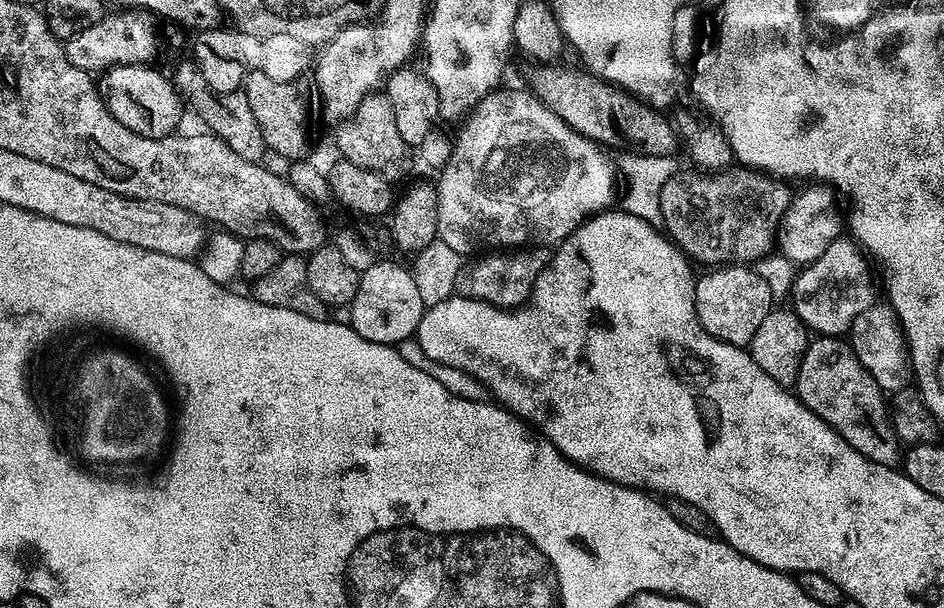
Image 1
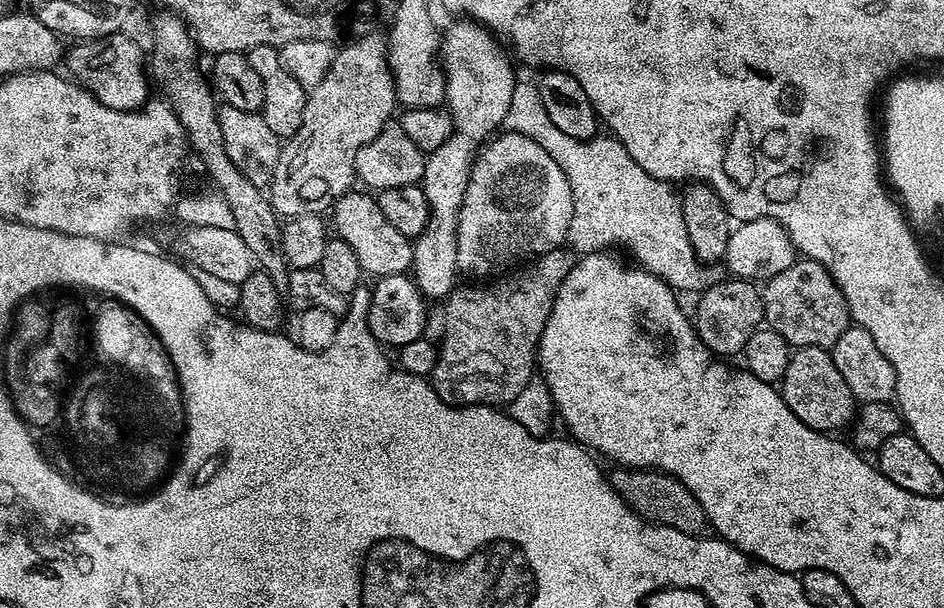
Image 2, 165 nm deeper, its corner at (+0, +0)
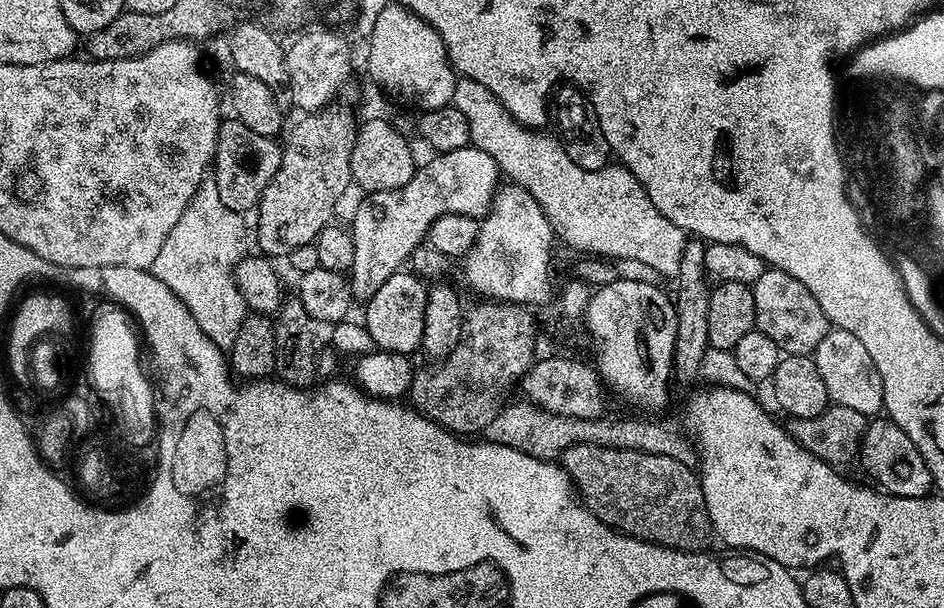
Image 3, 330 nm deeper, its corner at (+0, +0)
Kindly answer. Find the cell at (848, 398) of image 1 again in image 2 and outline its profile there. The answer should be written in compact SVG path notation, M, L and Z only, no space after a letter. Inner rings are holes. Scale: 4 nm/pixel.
M818 346L795 349L778 391L797 418L819 432L839 433L836 432L839 428L847 429L857 419L857 398L850 386L846 386L846 378L842 378L838 366L834 366L834 358L829 349Z

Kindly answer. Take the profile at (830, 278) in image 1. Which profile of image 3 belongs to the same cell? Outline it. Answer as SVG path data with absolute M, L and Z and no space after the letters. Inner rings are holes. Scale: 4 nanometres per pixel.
M771 266L765 267L751 289L754 294L755 331L766 334L766 338L774 338L781 353L811 356L818 342L826 338L830 327L822 306L818 306L818 298L814 298L798 278Z

